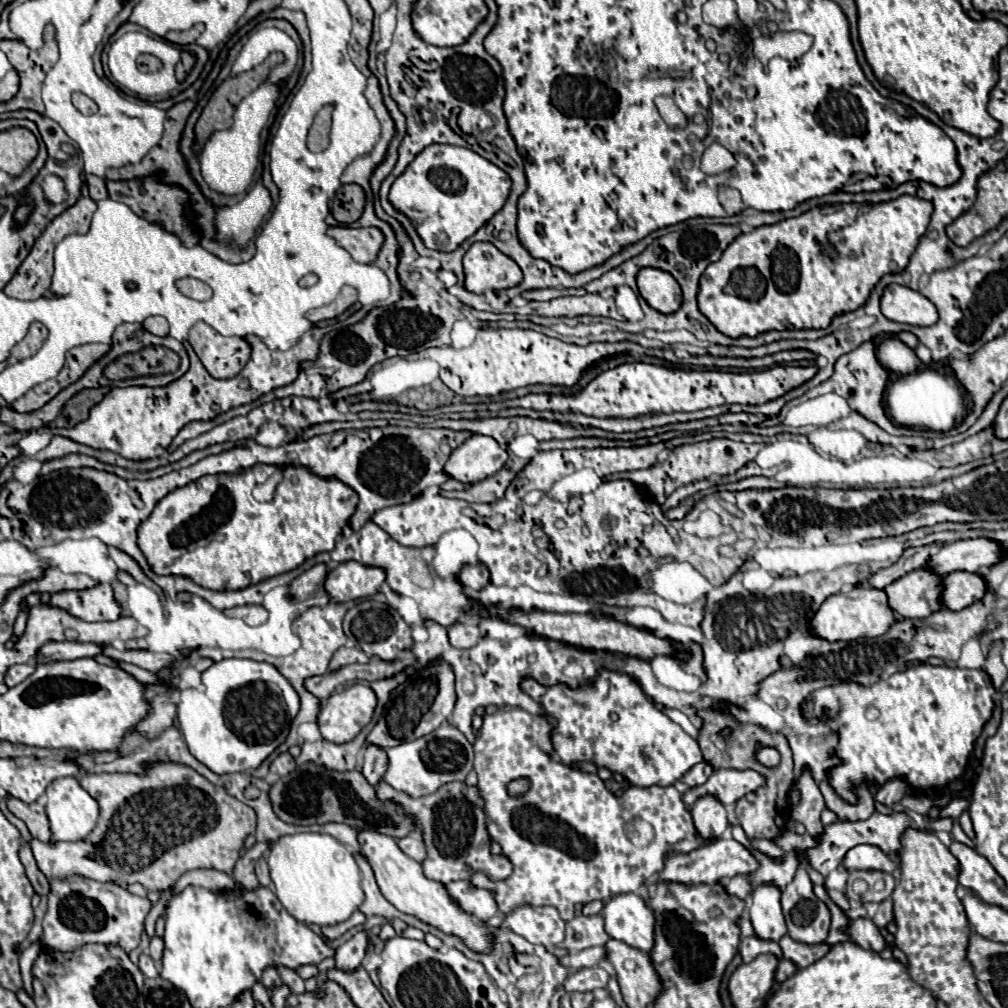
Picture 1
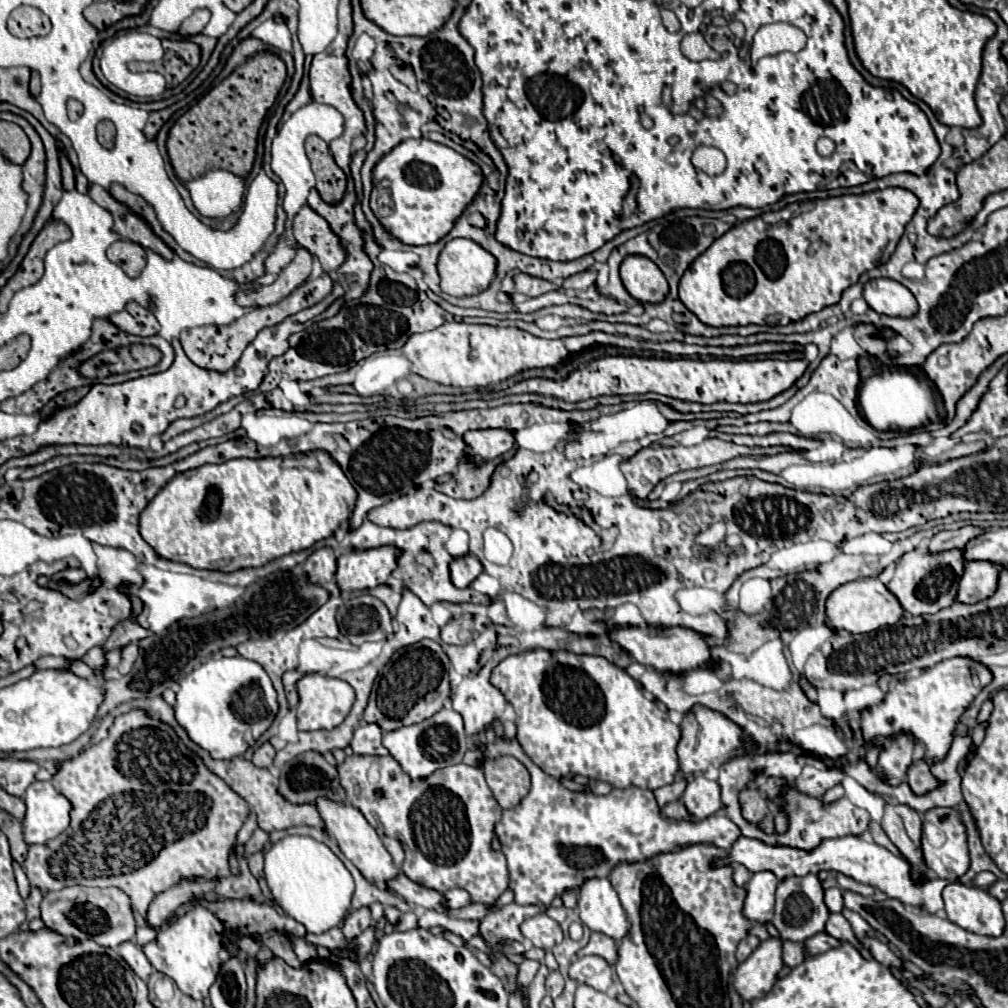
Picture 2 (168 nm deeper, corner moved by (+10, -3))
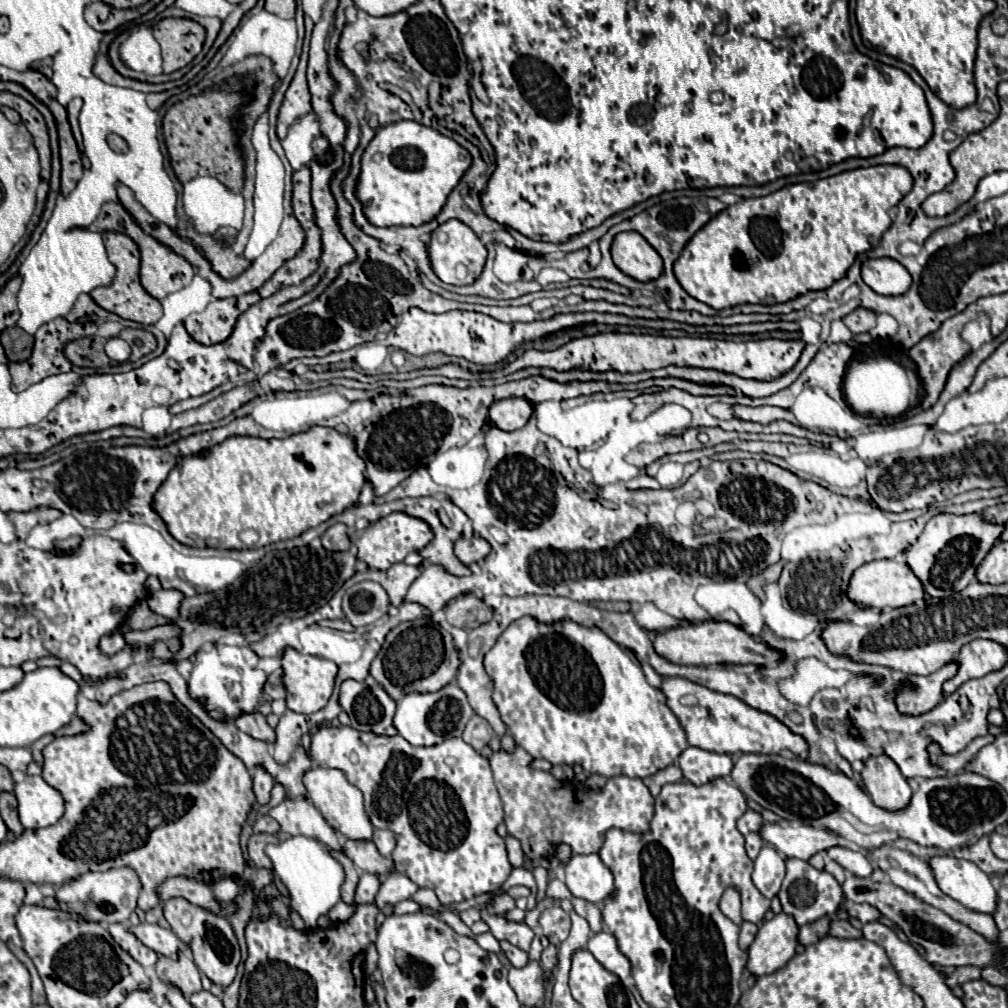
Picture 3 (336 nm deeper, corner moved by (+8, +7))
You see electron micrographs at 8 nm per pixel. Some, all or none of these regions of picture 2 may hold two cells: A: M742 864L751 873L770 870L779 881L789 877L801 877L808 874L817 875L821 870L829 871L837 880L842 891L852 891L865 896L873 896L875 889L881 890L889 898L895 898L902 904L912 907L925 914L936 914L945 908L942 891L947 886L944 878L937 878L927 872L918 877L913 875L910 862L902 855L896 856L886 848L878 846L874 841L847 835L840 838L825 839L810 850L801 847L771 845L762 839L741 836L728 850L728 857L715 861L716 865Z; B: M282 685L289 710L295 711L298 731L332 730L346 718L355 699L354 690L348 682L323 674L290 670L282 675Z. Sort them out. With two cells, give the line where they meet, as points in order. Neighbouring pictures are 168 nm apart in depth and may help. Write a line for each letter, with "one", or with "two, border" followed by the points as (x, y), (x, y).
A: two, border (833, 874), (841, 872), (875, 888)
B: two, border (305, 675), (295, 683), (298, 698), (295, 711)

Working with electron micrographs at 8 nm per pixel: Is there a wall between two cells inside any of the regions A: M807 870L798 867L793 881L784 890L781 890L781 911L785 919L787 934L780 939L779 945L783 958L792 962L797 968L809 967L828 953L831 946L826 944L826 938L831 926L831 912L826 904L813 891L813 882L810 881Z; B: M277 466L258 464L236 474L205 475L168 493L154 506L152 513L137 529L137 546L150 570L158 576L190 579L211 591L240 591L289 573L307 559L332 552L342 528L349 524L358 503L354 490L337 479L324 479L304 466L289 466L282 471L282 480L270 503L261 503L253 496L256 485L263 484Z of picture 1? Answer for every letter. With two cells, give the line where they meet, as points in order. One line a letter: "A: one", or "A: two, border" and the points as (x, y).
A: two, border (786, 934), (796, 941), (808, 945), (825, 942)
B: one

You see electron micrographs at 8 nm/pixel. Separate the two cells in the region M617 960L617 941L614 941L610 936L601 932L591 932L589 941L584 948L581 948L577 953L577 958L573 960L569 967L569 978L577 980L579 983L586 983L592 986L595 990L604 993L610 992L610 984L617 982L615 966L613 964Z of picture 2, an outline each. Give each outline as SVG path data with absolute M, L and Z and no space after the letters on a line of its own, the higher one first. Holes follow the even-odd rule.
M591 932L586 946L577 953L577 957L583 955L602 956L608 963L614 964L617 960L617 941L601 932Z
M583 955L573 960L569 967L569 978L586 983L595 990L610 992L610 984L617 982L615 966L597 955Z

